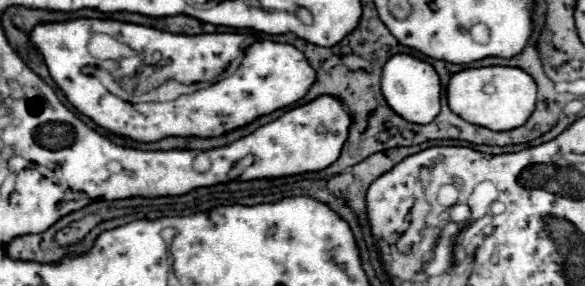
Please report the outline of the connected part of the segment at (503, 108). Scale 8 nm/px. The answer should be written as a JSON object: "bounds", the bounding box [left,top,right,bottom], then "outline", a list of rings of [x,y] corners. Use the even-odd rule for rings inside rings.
{"bounds":[447,66,537,130],"outline":[[[491,66],[491,68],[467,68],[451,76],[447,86],[449,108],[463,120],[485,126],[491,130],[513,130],[527,122],[535,110],[537,86],[535,80],[521,68]],[[495,82],[495,92],[485,92],[487,84]]]}

